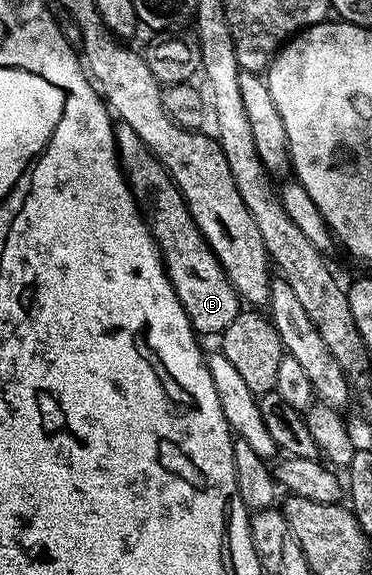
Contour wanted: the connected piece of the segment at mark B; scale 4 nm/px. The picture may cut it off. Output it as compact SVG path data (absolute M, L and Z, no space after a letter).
M122 122L115 124L115 150L119 153L119 162L128 184L133 186L136 197L142 201L145 208L147 203L151 235L163 254L167 277L189 318L191 327L200 337L218 337L233 323L233 318L239 316L239 291L229 282L221 262L205 242L197 222L193 222L193 214L189 214L189 206L179 193L177 185L171 181L171 175L163 168L162 162L151 153L149 146L145 146L145 142L137 138L137 130L133 130L133 126Z

